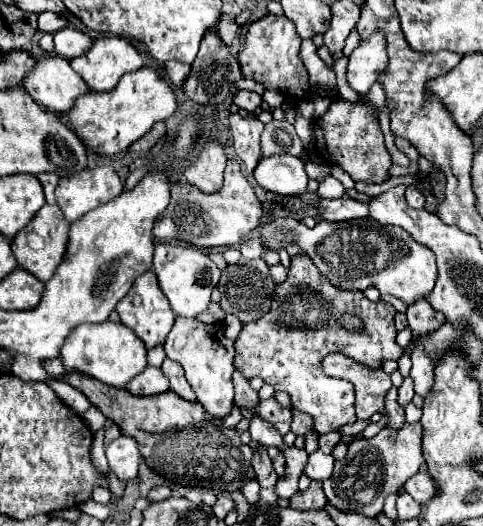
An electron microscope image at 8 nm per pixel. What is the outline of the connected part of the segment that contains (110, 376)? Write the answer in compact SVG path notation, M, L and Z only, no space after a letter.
M101 322L101 324L83 324L67 336L63 348L61 348L61 360L67 370L71 372L81 372L85 376L91 376L103 384L115 386L115 388L125 388L133 376L145 370L147 366L147 350L145 344L121 322Z

